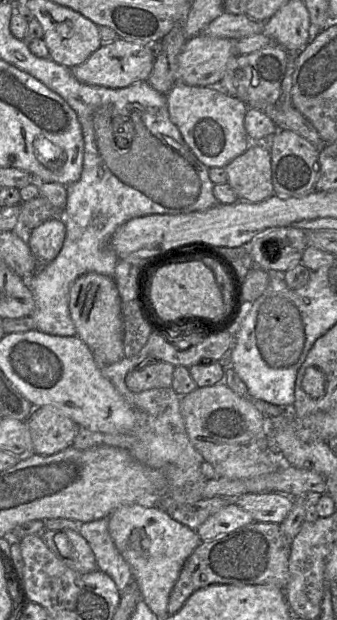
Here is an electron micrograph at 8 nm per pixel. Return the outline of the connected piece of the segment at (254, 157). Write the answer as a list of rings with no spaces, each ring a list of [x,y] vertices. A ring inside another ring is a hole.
[[[252,143],[243,154],[230,161],[225,166],[225,170],[227,183],[235,191],[239,200],[260,202],[274,195],[270,151],[259,143]]]

